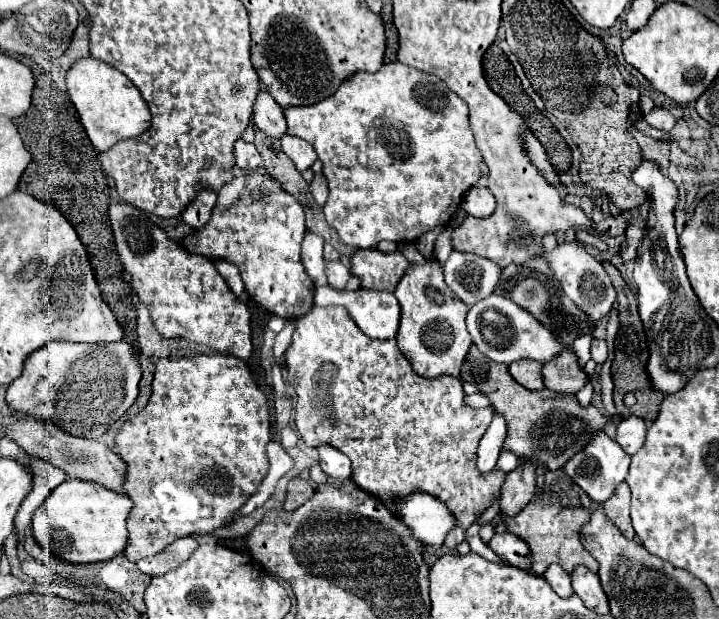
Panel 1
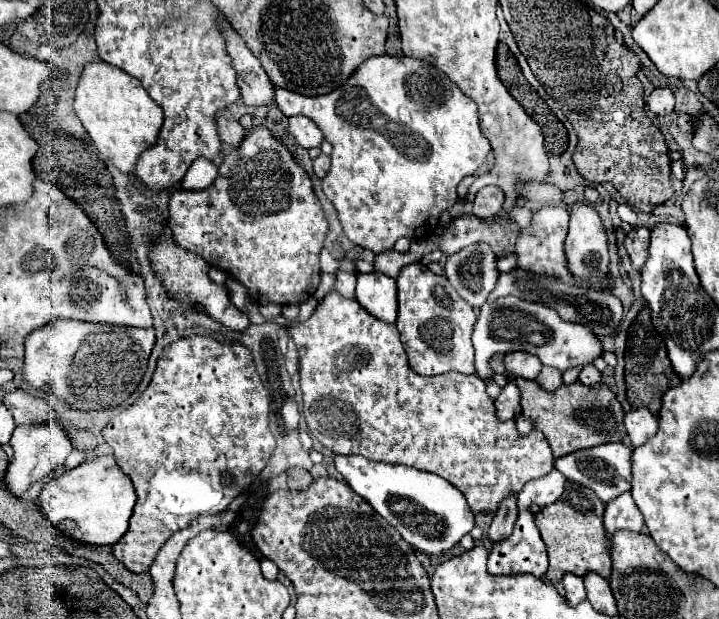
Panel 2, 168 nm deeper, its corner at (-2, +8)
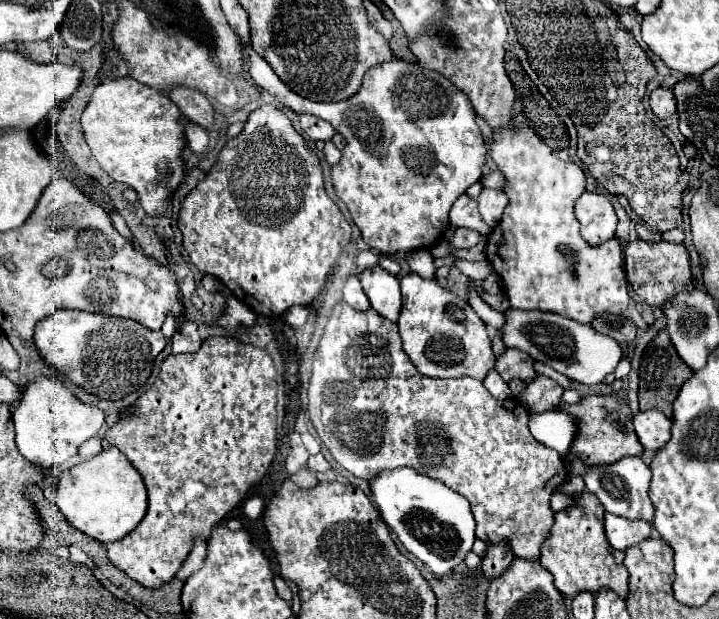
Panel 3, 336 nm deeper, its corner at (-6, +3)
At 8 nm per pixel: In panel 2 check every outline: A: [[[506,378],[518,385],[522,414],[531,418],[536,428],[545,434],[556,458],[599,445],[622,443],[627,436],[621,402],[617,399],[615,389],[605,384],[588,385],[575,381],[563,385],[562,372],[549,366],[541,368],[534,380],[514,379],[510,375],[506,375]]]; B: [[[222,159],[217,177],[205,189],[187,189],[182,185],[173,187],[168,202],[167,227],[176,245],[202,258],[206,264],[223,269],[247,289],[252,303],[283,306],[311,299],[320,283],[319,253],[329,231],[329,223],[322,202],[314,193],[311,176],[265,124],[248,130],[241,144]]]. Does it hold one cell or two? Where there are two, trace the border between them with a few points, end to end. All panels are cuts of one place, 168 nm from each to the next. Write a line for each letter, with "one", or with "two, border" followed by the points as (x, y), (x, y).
A: two, border (534, 379), (537, 385), (545, 391), (554, 390), (562, 384)
B: one

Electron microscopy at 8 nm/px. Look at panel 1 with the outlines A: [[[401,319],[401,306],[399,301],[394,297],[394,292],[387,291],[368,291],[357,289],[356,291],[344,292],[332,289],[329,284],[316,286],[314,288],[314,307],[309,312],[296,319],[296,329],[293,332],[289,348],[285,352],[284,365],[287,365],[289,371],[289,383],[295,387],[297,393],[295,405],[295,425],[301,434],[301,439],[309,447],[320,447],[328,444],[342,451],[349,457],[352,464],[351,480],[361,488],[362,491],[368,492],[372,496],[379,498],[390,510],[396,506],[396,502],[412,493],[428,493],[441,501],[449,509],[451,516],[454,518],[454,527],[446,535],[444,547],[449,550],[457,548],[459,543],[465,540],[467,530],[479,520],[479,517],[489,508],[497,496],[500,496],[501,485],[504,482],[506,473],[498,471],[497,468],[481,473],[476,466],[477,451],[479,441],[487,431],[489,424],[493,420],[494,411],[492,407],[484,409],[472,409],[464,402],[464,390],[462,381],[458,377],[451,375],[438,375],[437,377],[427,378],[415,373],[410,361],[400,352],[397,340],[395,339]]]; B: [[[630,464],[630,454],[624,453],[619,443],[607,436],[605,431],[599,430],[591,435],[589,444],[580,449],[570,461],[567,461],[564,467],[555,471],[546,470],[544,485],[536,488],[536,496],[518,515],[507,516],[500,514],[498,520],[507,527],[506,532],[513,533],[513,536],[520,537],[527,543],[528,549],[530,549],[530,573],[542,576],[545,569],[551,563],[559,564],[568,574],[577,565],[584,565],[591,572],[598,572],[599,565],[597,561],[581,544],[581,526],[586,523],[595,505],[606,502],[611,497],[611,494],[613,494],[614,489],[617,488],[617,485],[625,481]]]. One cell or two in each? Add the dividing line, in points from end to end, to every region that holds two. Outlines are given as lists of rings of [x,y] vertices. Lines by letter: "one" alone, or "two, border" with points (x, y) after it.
A: two, border (314, 306), (340, 304), (347, 310), (354, 323), (369, 337), (394, 339)
B: two, border (562, 467), (568, 476), (595, 504)

